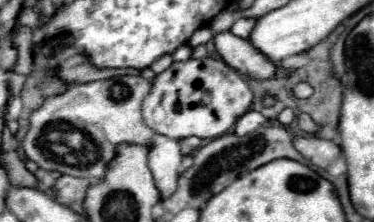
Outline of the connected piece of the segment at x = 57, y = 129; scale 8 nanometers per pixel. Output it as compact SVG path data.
M124 75L104 81L74 83L62 95L48 97L44 105L30 115L30 129L22 141L26 157L46 171L102 181L110 161L116 157L118 145L142 145L148 147L148 167L160 199L170 197L176 191L182 153L174 139L156 133L144 123L142 105L150 89L152 82L148 85L144 77Z

